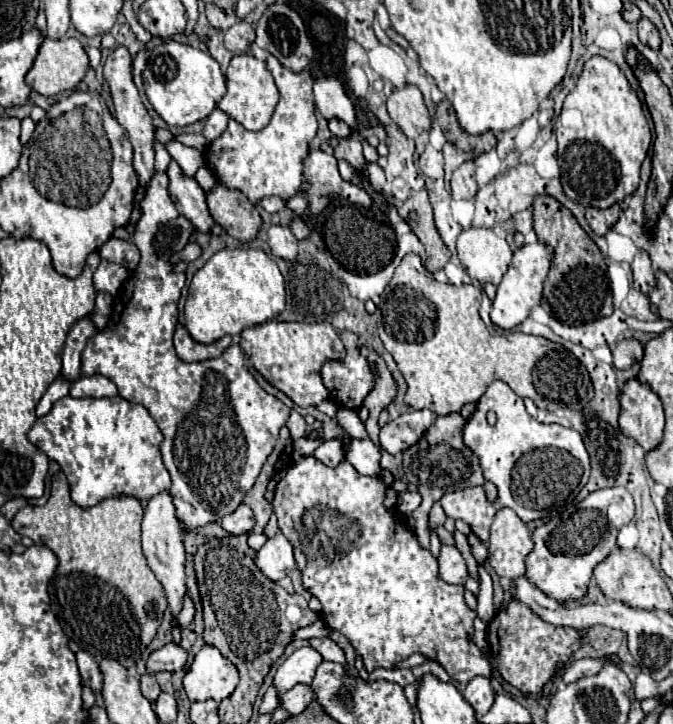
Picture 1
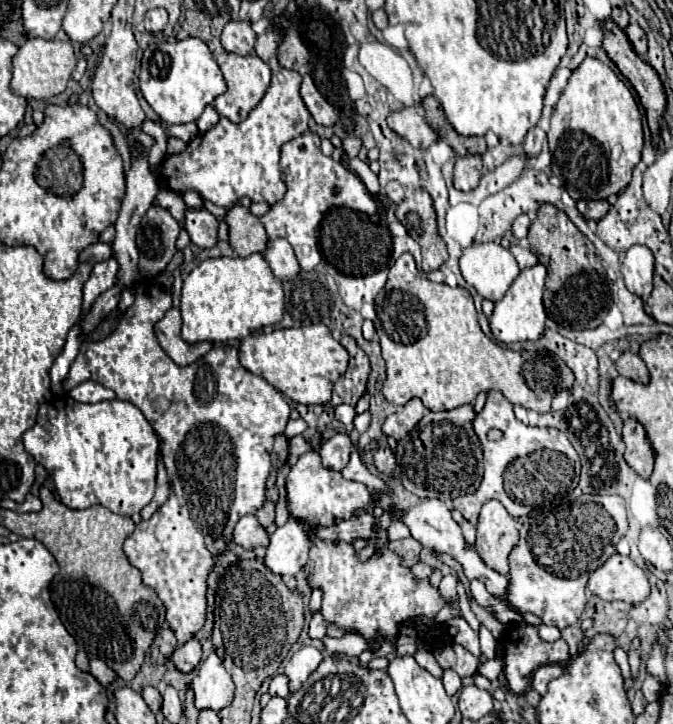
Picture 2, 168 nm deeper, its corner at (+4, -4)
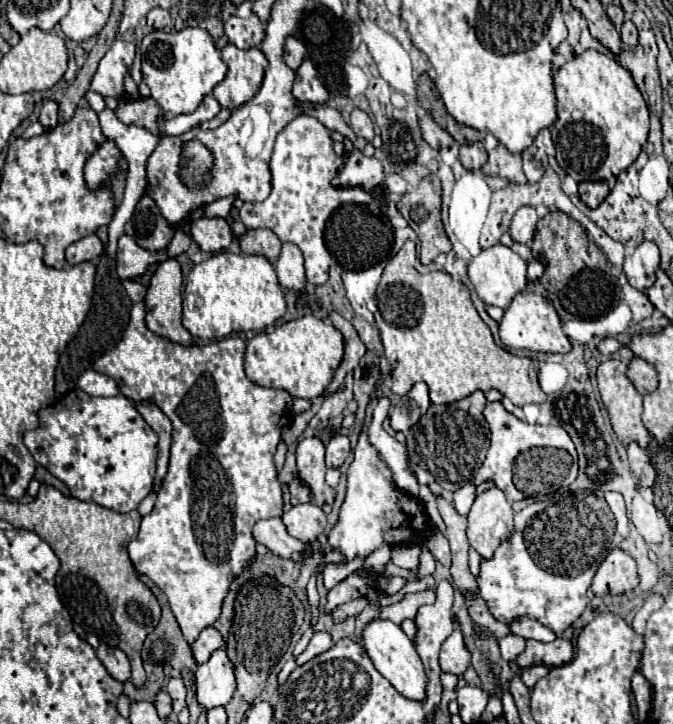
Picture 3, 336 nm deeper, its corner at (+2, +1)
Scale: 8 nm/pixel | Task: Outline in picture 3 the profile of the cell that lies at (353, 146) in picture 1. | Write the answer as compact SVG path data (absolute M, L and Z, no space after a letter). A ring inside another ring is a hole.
M354 109L352 115L350 115L350 127L352 127L356 137L364 137L368 143L372 141L372 137L374 137L374 125L372 125L372 119L368 117L366 111Z

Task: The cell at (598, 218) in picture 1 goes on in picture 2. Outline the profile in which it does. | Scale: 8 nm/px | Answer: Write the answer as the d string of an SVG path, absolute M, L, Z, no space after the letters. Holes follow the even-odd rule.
M580 200L578 202L578 212L584 220L602 220L606 216L606 212L610 210L610 204L606 200Z

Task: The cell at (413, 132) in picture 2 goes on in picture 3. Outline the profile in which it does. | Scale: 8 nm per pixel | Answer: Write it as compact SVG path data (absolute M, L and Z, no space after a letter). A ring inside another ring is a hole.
M430 115L426 117L426 119L422 119L420 121L420 129L422 129L422 137L424 137L424 141L432 147L432 149L448 149L448 147L452 147L456 141L452 139L452 135L446 131L446 129L442 129Z

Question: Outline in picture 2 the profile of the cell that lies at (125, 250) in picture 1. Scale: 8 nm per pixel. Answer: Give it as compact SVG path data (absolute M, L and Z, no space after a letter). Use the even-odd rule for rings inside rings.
M96 242L96 244L90 244L86 250L82 250L80 262L104 262L112 256L114 256L114 250L112 250L110 244Z

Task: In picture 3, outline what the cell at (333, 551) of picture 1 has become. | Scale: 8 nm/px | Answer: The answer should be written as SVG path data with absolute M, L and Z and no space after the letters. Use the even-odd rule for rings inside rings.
M306 437L300 439L296 449L296 461L298 461L298 477L302 483L310 487L312 501L316 505L332 503L334 501L334 489L326 485L324 473L324 443L318 437Z

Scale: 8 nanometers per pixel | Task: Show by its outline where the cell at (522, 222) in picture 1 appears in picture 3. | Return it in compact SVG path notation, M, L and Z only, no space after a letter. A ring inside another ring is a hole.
M520 207L512 219L510 225L510 237L516 243L532 243L534 233L536 233L536 223L538 223L538 215L534 207Z

